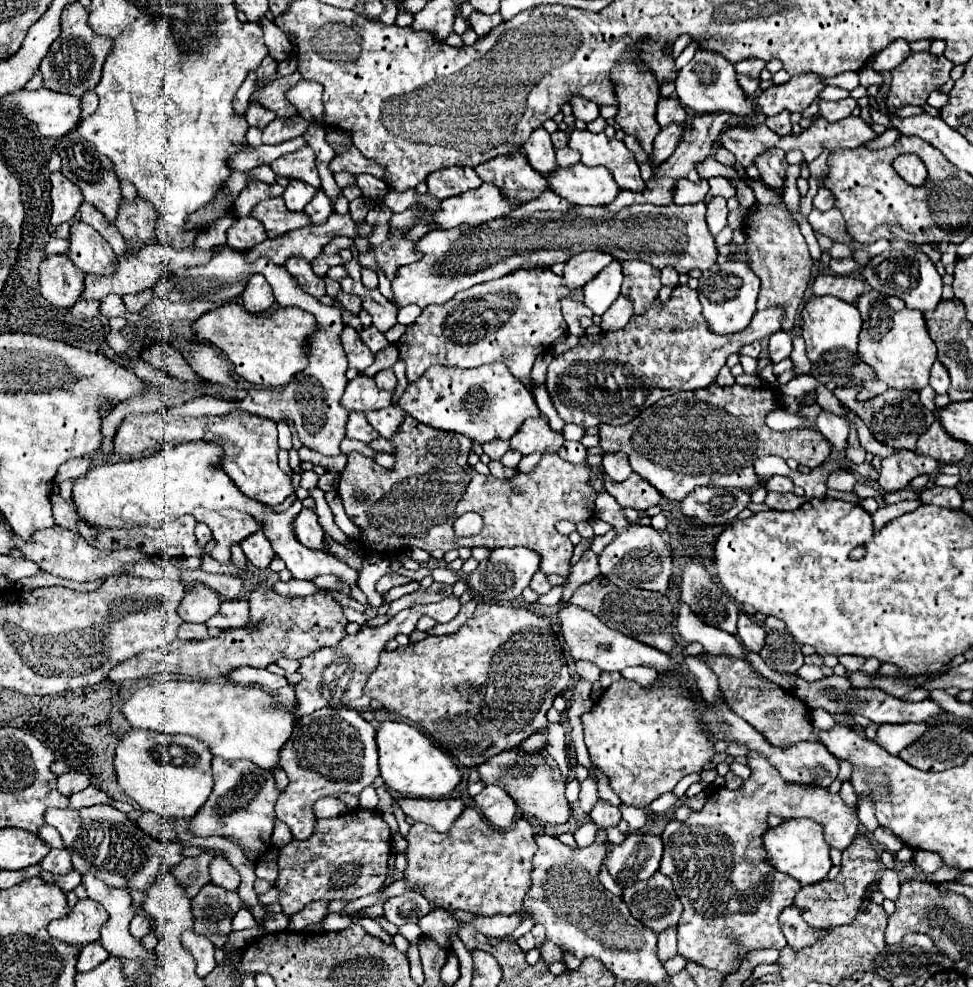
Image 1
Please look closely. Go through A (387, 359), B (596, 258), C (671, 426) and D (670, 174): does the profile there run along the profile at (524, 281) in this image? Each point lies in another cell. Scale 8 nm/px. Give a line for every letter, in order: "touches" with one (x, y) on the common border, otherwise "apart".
A: touches (397, 350)
B: touches (567, 287)
C: apart
D: apart

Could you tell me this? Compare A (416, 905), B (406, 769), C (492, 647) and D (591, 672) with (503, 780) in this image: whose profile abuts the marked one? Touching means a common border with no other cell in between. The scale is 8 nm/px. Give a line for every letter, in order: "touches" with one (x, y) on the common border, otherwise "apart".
A: apart
B: apart
C: touches (498, 753)
D: apart

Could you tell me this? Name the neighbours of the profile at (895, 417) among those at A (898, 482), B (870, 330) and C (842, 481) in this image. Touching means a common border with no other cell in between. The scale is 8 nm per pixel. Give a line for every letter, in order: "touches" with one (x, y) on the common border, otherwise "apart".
A: touches (906, 449)
B: touches (904, 390)
C: apart

